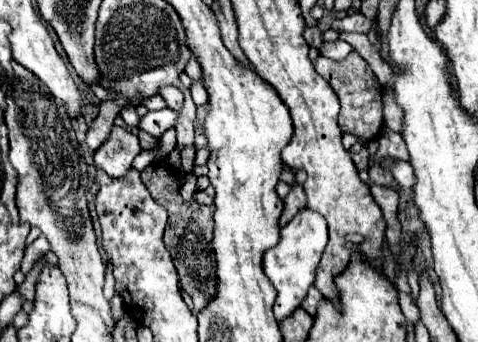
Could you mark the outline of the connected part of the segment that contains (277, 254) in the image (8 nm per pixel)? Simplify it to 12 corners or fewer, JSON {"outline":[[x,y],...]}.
{"outline":[[303,208],[263,270],[279,322],[301,306],[327,246],[325,218]]}

